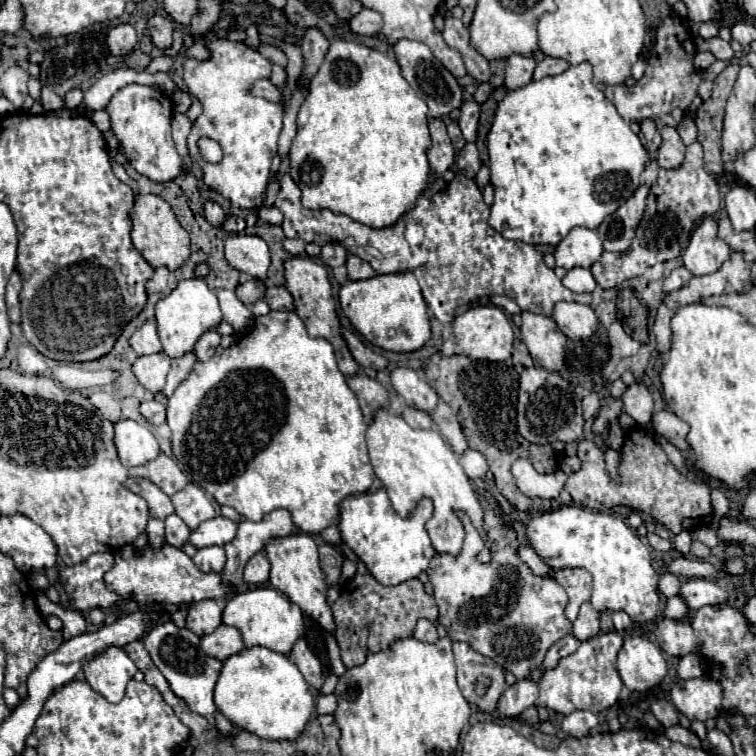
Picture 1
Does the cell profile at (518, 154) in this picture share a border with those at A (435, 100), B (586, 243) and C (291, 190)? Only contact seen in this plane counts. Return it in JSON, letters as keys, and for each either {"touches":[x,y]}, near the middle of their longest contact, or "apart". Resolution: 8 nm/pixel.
{"A":"apart","B":{"touches":[575,226]},"C":{"touches":[502,235]}}

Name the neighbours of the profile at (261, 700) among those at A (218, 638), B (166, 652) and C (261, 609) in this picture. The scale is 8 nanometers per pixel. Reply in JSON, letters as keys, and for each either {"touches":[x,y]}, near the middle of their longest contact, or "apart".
{"A":{"touches":[234,654]},"B":{"touches":[216,703]},"C":{"touches":[267,648]}}

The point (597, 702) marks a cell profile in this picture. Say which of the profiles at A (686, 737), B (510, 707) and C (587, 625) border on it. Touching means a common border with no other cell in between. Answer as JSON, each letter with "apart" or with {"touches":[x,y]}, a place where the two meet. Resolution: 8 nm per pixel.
{"A":"apart","B":{"touches":[538,693]},"C":{"touches":[590,638]}}

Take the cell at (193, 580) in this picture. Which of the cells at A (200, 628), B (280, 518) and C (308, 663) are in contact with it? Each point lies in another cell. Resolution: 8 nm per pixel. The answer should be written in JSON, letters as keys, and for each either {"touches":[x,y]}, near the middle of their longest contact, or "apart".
{"A":{"touches":[204,599]},"B":{"touches":[224,583]},"C":"apart"}

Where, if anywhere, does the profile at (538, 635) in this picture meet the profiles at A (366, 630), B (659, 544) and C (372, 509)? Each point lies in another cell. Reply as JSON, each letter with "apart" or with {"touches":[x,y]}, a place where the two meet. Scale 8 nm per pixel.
{"A":{"touches":[437,608]},"B":"apart","C":{"touches":[429,562]}}

